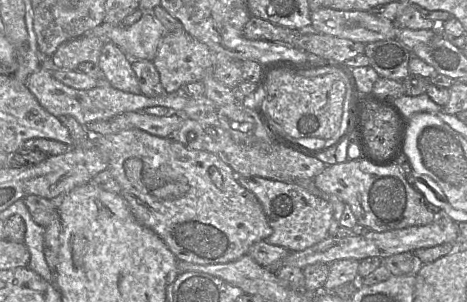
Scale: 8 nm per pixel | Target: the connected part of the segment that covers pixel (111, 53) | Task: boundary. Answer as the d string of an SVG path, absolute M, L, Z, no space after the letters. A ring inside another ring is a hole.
M105 41L97 64L103 72L103 79L112 87L133 94L140 94L140 87L135 72L132 69L132 60L111 41Z

